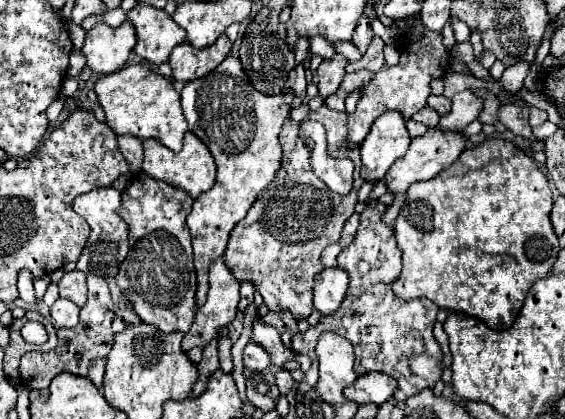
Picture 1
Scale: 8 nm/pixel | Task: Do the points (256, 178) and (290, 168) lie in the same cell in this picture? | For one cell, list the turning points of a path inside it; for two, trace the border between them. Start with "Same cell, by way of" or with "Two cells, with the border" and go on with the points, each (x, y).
Two cells, with the border (252, 206), (255, 200), (258, 199), (258, 195), (275, 179), (275, 174), (277, 174), (277, 170), (281, 167), (282, 146), (280, 143)

